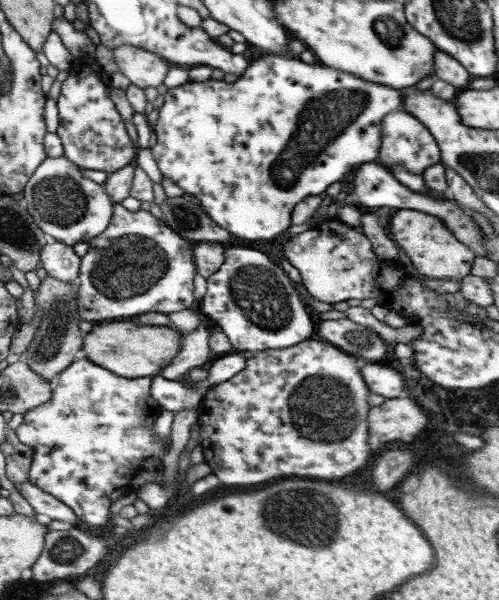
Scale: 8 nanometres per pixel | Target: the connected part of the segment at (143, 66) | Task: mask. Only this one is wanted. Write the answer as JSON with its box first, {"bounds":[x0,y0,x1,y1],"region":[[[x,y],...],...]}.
{"bounds":[112,45,173,90],"region":[[[124,45],[112,50],[113,60],[128,80],[142,90],[158,86],[166,71],[173,65],[157,54],[141,48]]]}

